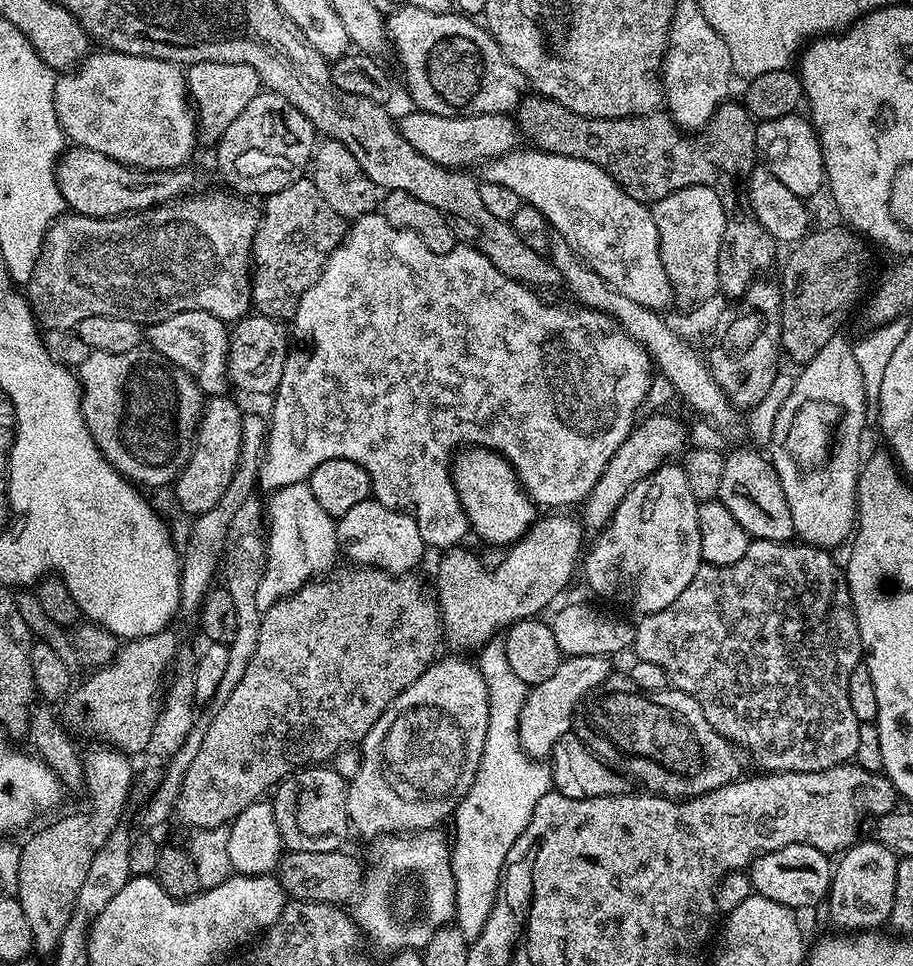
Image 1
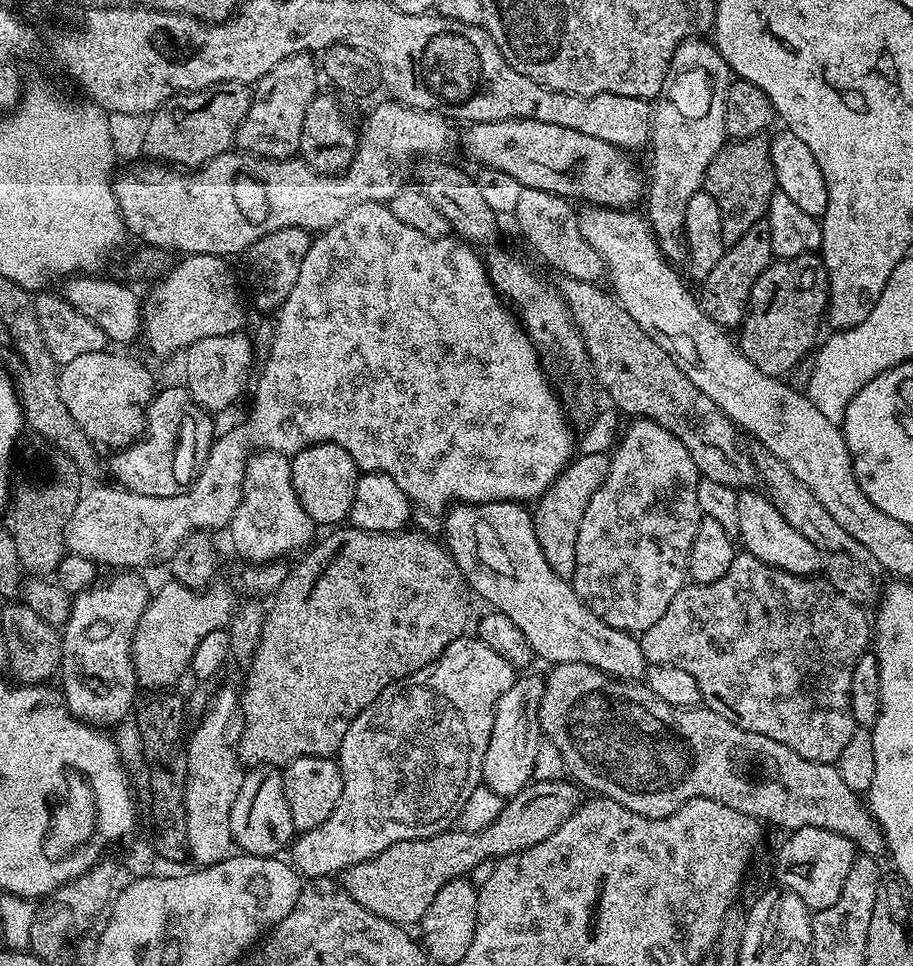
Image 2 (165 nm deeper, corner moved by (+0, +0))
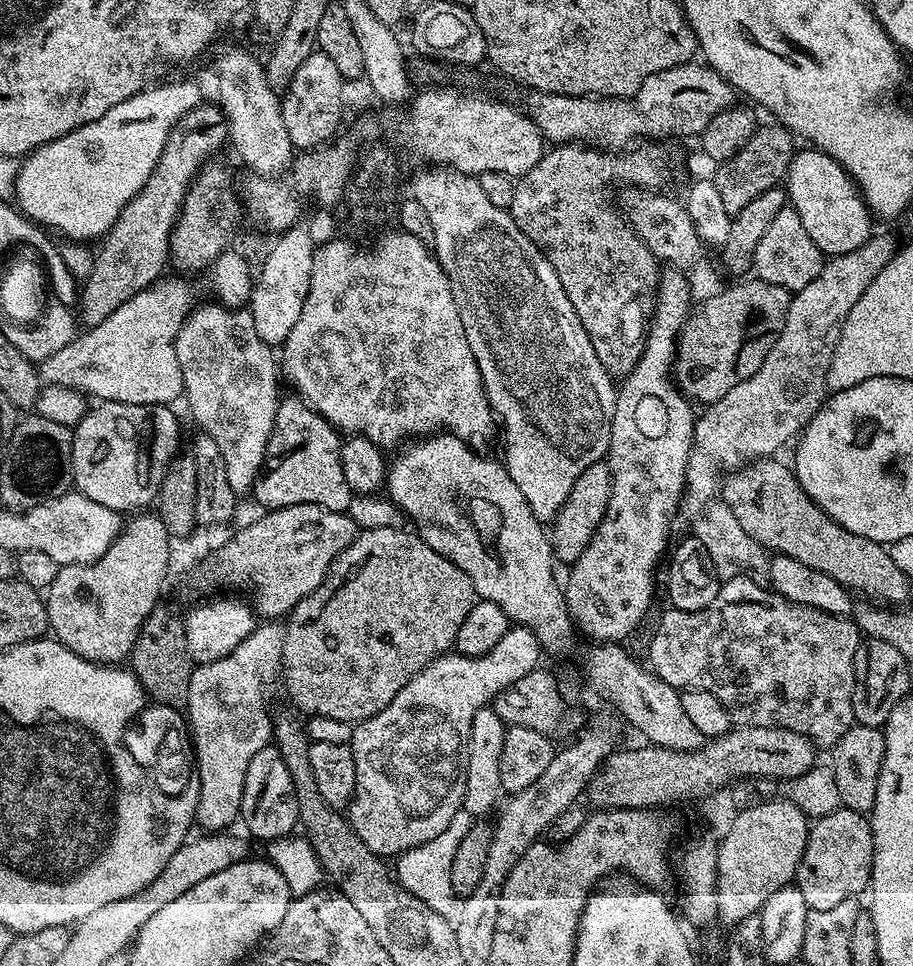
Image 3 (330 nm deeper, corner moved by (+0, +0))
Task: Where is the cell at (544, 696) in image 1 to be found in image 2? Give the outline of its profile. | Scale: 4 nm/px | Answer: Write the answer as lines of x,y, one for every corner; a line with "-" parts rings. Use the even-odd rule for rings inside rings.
521,675
498,698
494,710
494,726
490,730
490,742
482,762
483,787
494,790
501,798
516,796
533,779
534,758
542,743
540,731
540,703
544,693
544,680
536,676

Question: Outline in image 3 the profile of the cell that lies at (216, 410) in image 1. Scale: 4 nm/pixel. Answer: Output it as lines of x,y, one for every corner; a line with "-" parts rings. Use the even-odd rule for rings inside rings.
105,400
95,406
97,408
89,407
85,411
72,433
72,482
75,491
90,498
90,502
98,502
121,514
147,509
144,507
159,497
162,478
177,455
176,447
180,444
179,418
171,412
171,407
163,404
127,404

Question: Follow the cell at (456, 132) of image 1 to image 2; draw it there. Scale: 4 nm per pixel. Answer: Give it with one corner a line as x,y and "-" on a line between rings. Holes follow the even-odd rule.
499,120
468,124
464,132
464,152
480,168
502,170
518,178
524,188
546,190
559,196
567,196
573,202
585,200
585,205
598,208
622,208
636,206
642,200
642,176
635,166
627,160
625,153
602,138
590,138
590,134
578,134
567,126
553,126
550,122
537,120

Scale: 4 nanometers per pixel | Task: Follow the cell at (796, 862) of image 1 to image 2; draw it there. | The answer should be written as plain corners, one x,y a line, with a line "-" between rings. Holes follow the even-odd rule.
797,828
792,836
776,852
775,883
786,891
793,891
802,898
802,902
810,910
819,910
826,906
834,906
838,894
842,894
842,886
846,883
846,874
858,855
856,845
851,844
842,834
834,834
821,828

